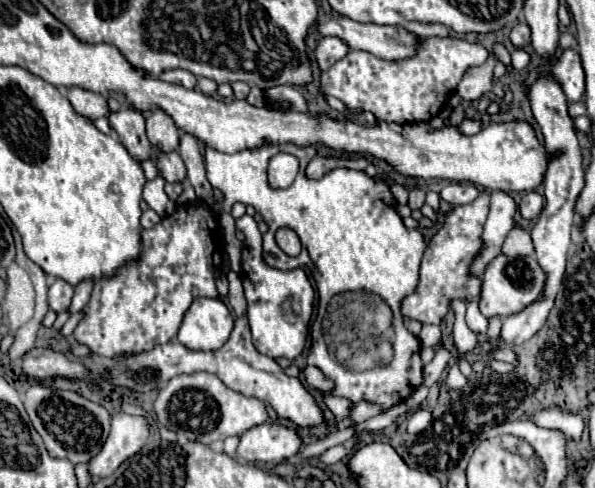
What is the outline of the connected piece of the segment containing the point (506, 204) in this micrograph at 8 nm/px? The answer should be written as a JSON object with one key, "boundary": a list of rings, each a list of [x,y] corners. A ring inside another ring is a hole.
{"boundary":[[[501,190],[491,192],[491,210],[483,228],[483,248],[481,252],[473,258],[469,266],[469,276],[483,276],[483,270],[489,260],[493,260],[497,254],[501,254],[501,246],[513,228],[513,216],[515,216],[515,202],[511,196],[507,196]]]}

